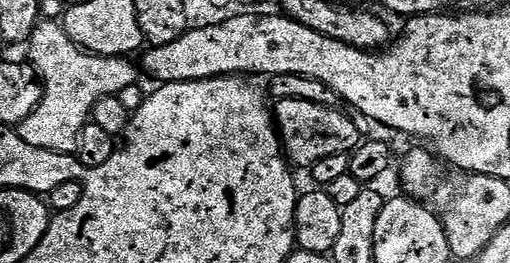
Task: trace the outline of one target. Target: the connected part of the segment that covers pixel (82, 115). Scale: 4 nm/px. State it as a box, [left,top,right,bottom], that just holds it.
[18,18,138,153]

